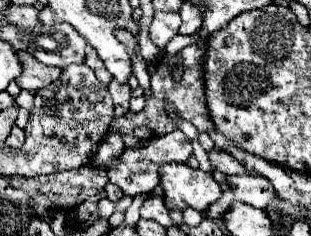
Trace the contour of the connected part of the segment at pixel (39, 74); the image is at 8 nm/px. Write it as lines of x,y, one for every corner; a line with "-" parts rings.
19,53
19,59
21,59
21,65
23,65
23,71
17,79
17,85
21,89
27,89
27,91
39,91
43,87
49,87
59,75
61,75
61,69
57,67
47,67
43,63
39,63
31,53

